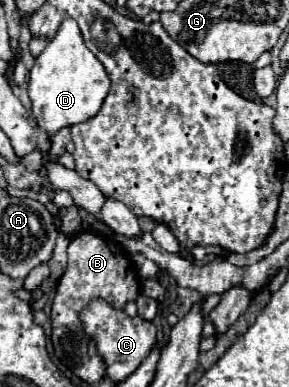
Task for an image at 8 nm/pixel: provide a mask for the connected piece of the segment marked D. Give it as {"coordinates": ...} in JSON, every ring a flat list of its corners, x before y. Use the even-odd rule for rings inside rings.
{"coordinates":[[71,17,63,19,55,37,35,59,35,65,29,73,27,87,37,125,43,127,49,135,55,135,63,127,87,121,101,109,109,85,111,81,107,77,107,71,101,61,87,49,77,21]]}

